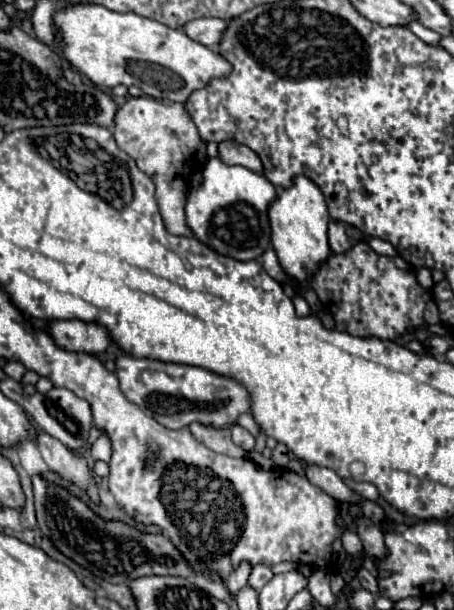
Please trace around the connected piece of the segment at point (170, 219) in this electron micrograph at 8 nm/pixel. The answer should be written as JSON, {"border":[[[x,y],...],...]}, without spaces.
{"border":[[[151,96],[129,98],[117,108],[113,136],[119,148],[123,148],[123,152],[127,152],[137,162],[137,166],[155,182],[155,198],[167,230],[175,236],[193,236],[185,222],[189,176],[201,172],[207,162],[207,152],[205,142],[201,140],[183,104],[163,104]]]}

